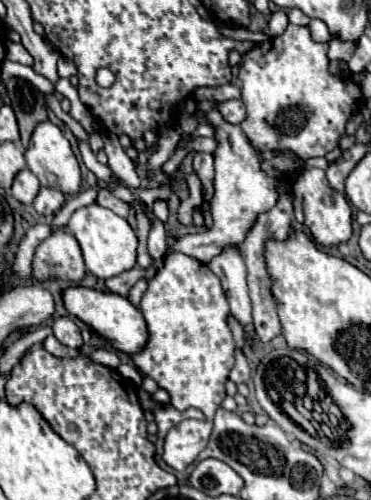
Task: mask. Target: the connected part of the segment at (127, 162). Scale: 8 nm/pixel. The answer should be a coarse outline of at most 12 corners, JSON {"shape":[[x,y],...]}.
{"shape":[[117,137],[105,139],[109,167],[129,187],[139,187],[133,161]]}

